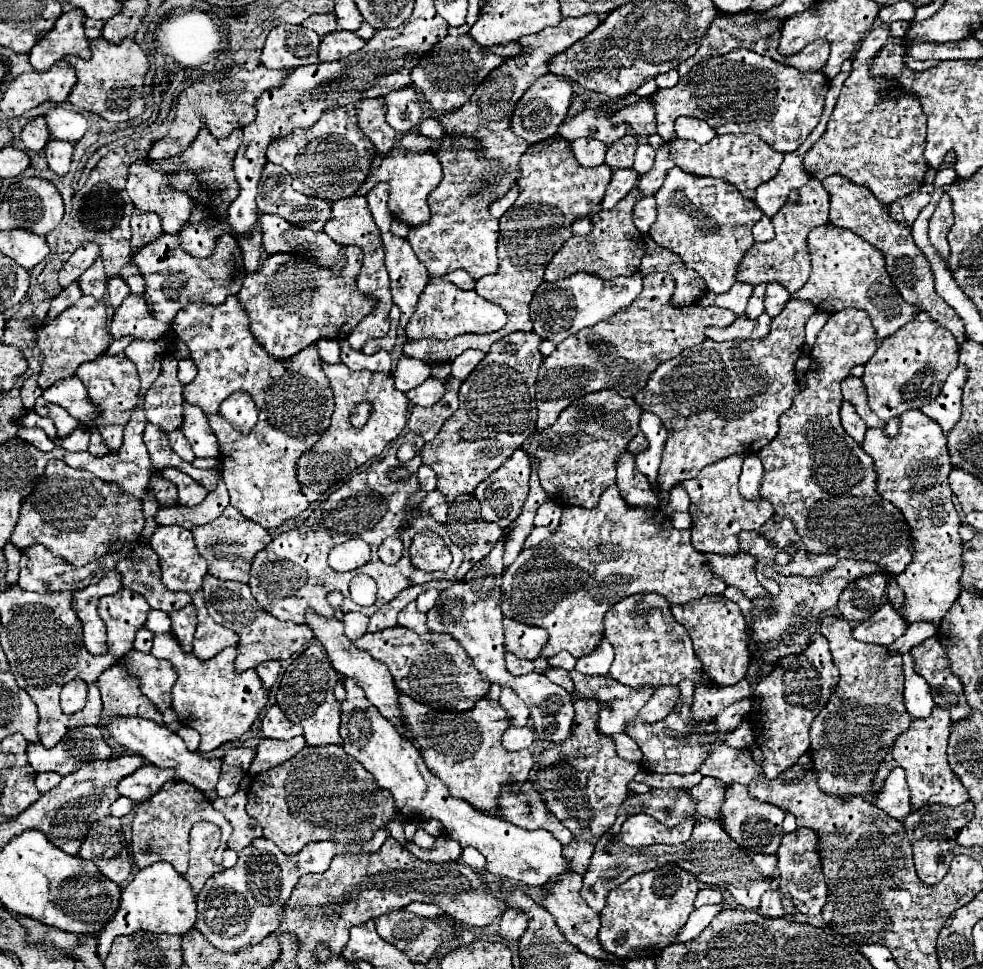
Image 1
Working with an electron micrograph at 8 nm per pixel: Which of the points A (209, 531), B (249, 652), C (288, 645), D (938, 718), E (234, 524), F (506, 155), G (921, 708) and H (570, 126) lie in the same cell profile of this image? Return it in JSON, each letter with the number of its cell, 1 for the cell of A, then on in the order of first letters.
{"A":1,"B":2,"C":2,"D":3,"E":1,"F":4,"G":5,"H":6}

